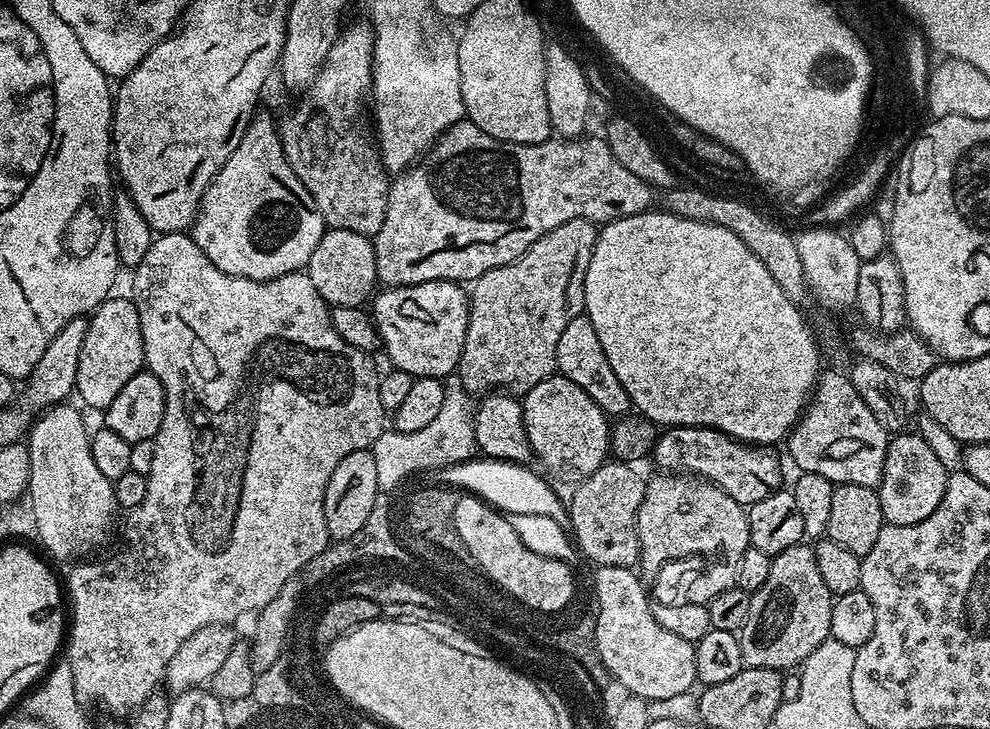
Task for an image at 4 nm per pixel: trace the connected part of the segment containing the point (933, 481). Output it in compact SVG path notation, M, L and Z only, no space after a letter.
M896 434L889 439L884 473L878 485L885 525L910 526L930 518L930 514L938 510L944 491L948 489L950 474L942 462L938 462L934 450L930 450L930 446L919 434L904 435Z

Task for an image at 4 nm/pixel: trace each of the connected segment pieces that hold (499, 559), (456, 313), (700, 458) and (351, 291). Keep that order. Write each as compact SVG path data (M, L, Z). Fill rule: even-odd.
M464 494L457 499L452 514L457 536L462 534L464 541L468 540L468 548L476 552L480 564L484 564L484 568L488 568L488 572L492 572L492 576L496 576L500 584L508 584L508 589L516 592L516 596L524 596L528 604L540 608L556 608L556 604L567 608L573 603L572 568L563 560L530 550L512 528L505 513L493 508L475 494Z
M431 280L405 288L385 287L380 290L384 292L375 293L370 307L375 323L381 329L389 328L412 351L397 354L399 371L409 372L414 378L443 378L457 371L468 329L470 307L469 293L460 288L463 287L451 280Z
M672 426L659 433L654 457L661 464L661 469L681 469L703 478L710 484L717 484L730 498L739 504L749 505L766 498L771 492L777 491L780 484L780 460L775 451L764 446L753 446L719 432L716 428L699 426Z
M328 228L318 242L314 254L308 259L306 271L318 294L329 306L354 308L363 305L363 300L367 301L373 295L378 284L373 241L357 232Z

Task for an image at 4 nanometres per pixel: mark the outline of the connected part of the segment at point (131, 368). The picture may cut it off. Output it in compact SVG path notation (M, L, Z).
M113 295L91 313L82 354L78 358L75 391L92 408L107 410L110 402L118 398L118 390L145 367L142 330L138 310L131 299Z

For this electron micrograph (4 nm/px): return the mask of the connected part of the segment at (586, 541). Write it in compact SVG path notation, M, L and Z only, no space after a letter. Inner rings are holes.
M605 462L598 470L583 477L567 505L570 532L581 553L593 560L593 565L627 568L640 558L638 542L638 510L644 497L645 477L635 472L628 462ZM584 551L584 552L583 552Z

